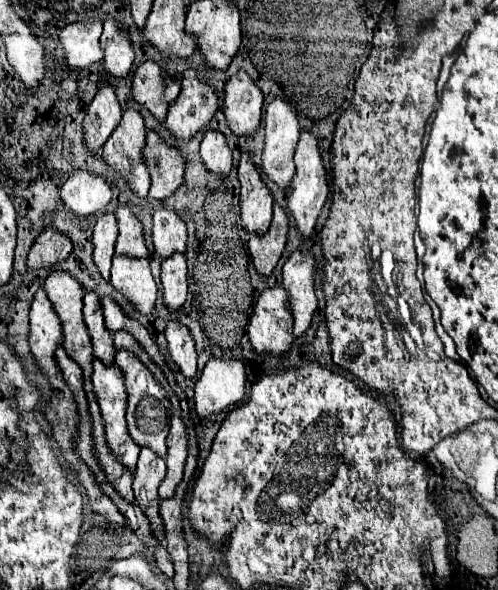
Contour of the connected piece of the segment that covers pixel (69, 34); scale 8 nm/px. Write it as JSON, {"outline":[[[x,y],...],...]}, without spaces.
{"outline":[[[96,20],[68,24],[60,32],[58,42],[64,48],[64,60],[68,68],[78,70],[90,66],[92,62],[102,60],[102,48],[98,42],[100,34],[102,34],[102,24]]]}

